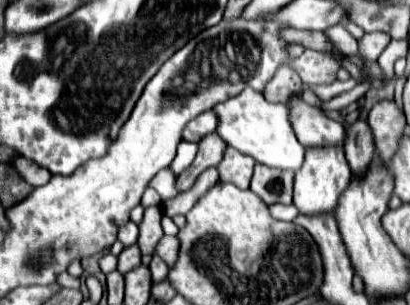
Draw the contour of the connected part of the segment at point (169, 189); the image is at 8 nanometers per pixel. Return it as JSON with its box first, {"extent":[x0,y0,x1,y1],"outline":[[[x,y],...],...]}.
{"extent":[150,169,178,203],"outline":[[[170,169],[158,173],[158,175],[152,179],[150,187],[154,187],[154,189],[160,193],[162,203],[166,203],[166,201],[170,201],[170,199],[174,199],[174,197],[178,195],[174,181],[176,181],[176,177],[170,173]]]}

